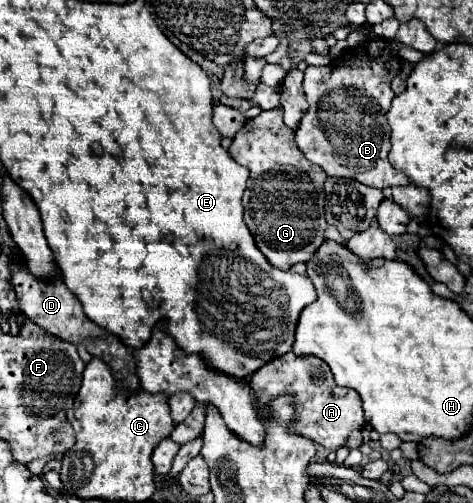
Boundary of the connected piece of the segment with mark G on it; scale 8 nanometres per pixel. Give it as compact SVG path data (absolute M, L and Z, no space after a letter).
M282 108L260 112L254 120L244 124L244 128L234 136L230 146L230 156L250 170L248 188L244 192L244 220L252 232L258 250L268 258L274 268L288 270L296 262L306 262L312 258L312 252L322 244L326 230L324 216L324 180L326 172L304 158L302 150L294 142L296 132L282 122Z

